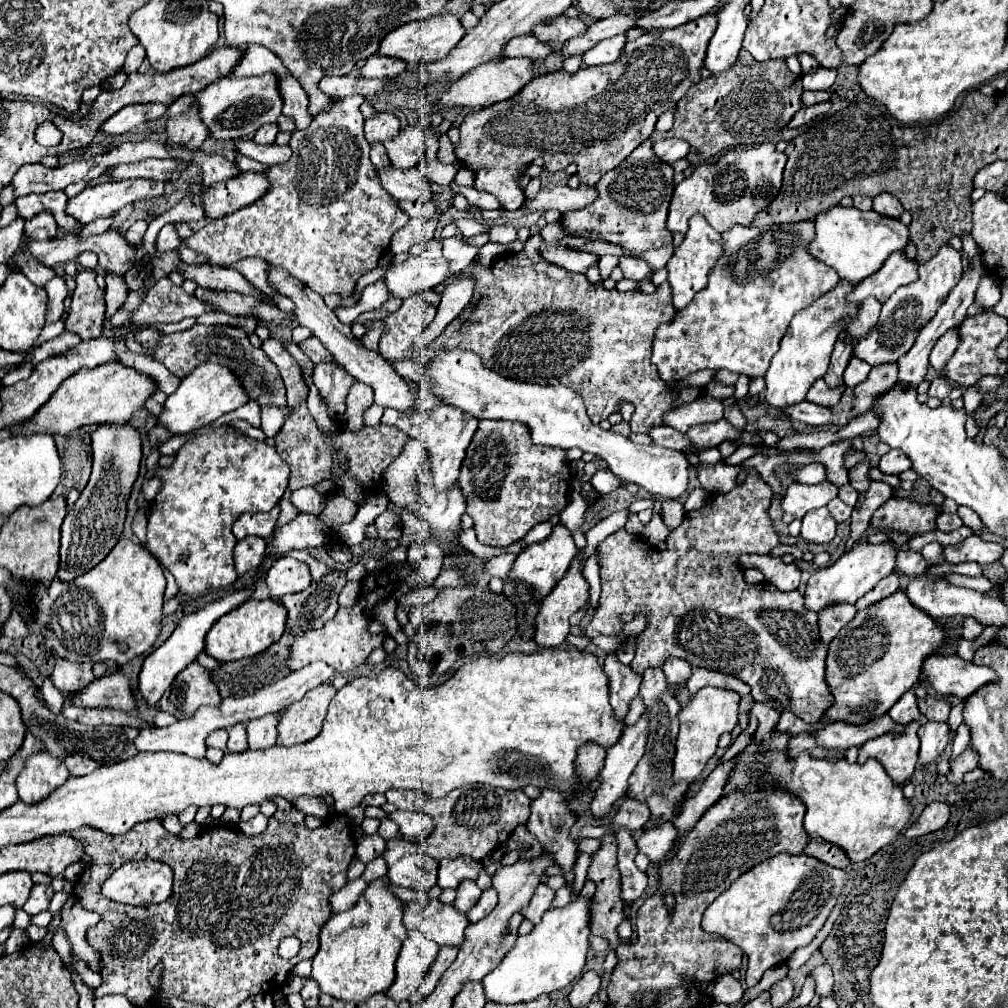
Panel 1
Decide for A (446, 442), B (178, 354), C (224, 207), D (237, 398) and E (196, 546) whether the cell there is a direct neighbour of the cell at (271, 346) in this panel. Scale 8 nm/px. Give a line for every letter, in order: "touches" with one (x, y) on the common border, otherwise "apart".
A: touches (396, 427)
B: touches (278, 371)
C: apart
D: apart
E: touches (285, 462)

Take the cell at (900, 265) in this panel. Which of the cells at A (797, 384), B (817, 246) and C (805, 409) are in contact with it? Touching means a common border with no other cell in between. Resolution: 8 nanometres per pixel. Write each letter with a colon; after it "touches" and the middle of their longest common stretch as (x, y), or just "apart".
A: touches (846, 298)
B: touches (879, 267)
C: apart

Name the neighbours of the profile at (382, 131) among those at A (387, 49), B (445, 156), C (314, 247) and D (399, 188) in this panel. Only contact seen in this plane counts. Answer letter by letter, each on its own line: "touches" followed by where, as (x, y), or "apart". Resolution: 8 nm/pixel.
A: apart
B: apart
C: touches (364, 134)
D: apart

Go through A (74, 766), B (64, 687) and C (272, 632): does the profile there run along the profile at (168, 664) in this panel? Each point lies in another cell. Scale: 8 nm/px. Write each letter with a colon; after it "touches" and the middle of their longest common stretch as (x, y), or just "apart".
A: apart
B: apart
C: touches (220, 617)

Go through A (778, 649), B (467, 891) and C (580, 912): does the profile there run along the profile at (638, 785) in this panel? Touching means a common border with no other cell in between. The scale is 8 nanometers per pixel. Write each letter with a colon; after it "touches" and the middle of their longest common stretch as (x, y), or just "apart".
A: touches (651, 667)
B: apart
C: apart

